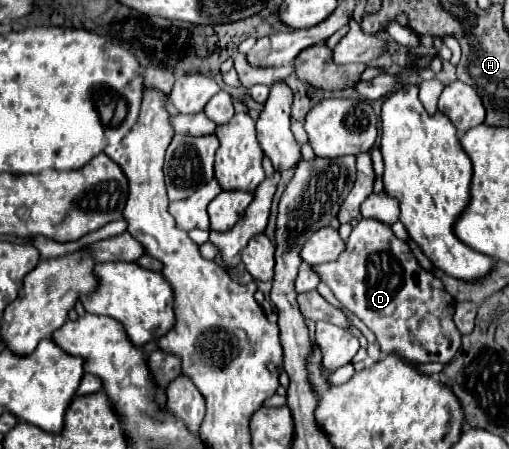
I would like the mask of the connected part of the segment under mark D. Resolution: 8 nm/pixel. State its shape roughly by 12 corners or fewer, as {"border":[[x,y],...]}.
{"border":[[386,223],[314,271],[382,355],[448,363],[454,299]]}

